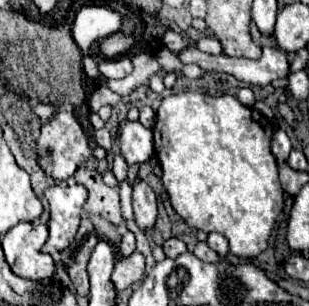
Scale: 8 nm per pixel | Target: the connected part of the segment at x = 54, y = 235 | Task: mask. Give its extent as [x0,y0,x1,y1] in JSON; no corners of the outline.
[41,185,87,253]

